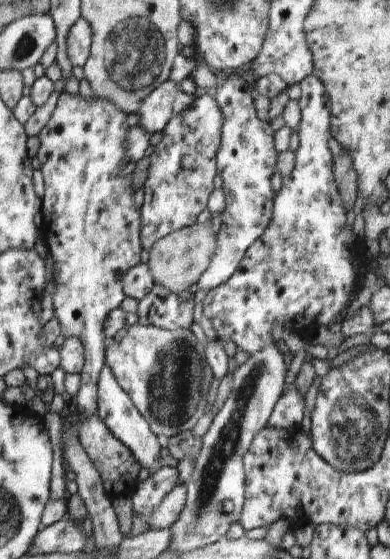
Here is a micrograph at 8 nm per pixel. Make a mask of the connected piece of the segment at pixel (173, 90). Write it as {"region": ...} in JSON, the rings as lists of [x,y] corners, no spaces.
{"region":[[[191,76],[183,79],[180,83],[170,80],[162,83],[140,105],[137,112],[138,121],[140,121],[138,126],[150,134],[165,131],[166,125],[170,123],[170,119],[174,115],[172,111],[174,99],[178,93],[182,92],[187,95],[199,93]]]}

